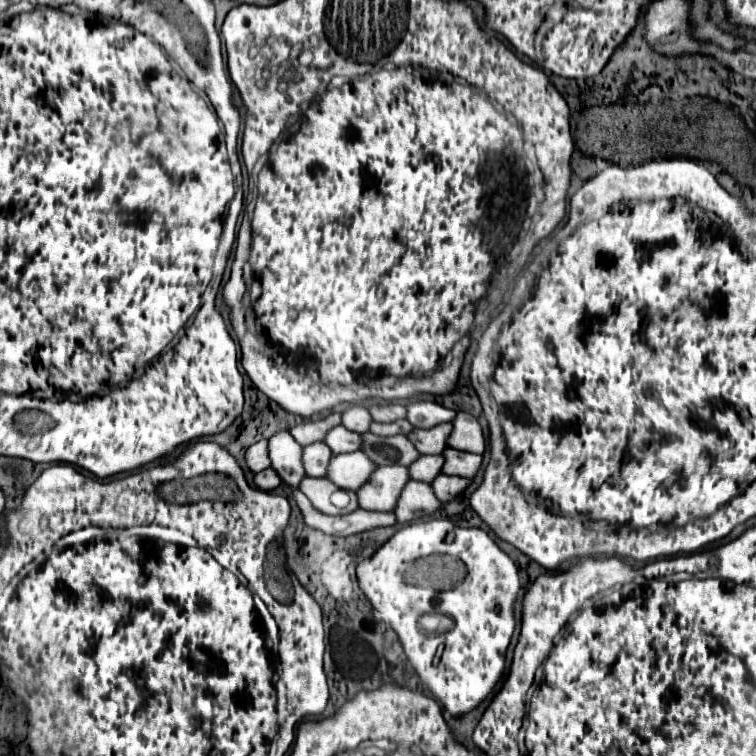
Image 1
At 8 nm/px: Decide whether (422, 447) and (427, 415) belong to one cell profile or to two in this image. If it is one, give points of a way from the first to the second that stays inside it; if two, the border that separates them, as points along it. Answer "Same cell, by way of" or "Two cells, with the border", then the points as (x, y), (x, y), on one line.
Two cells, with the border (413, 427), (422, 427), (428, 429), (432, 428), (432, 426), (435, 426), (436, 424), (451, 423)

